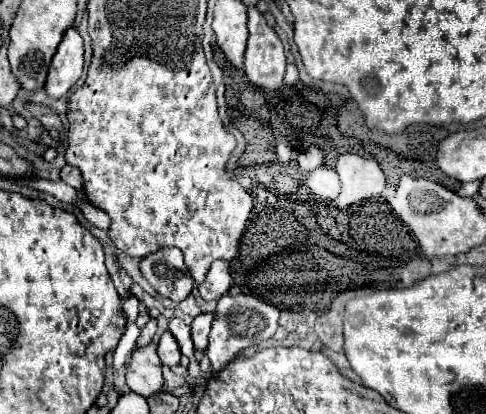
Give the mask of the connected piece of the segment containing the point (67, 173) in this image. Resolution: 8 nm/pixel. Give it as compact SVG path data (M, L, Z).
M63 166L61 168L61 180L69 186L73 186L75 190L83 190L83 176L79 172L79 168L73 168L73 166Z

